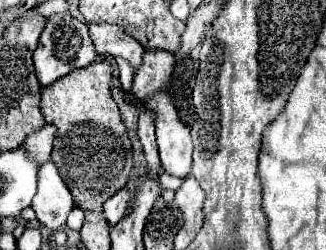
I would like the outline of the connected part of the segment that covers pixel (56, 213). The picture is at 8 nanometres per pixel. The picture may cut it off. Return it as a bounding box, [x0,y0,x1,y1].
[31,161,74,231]

